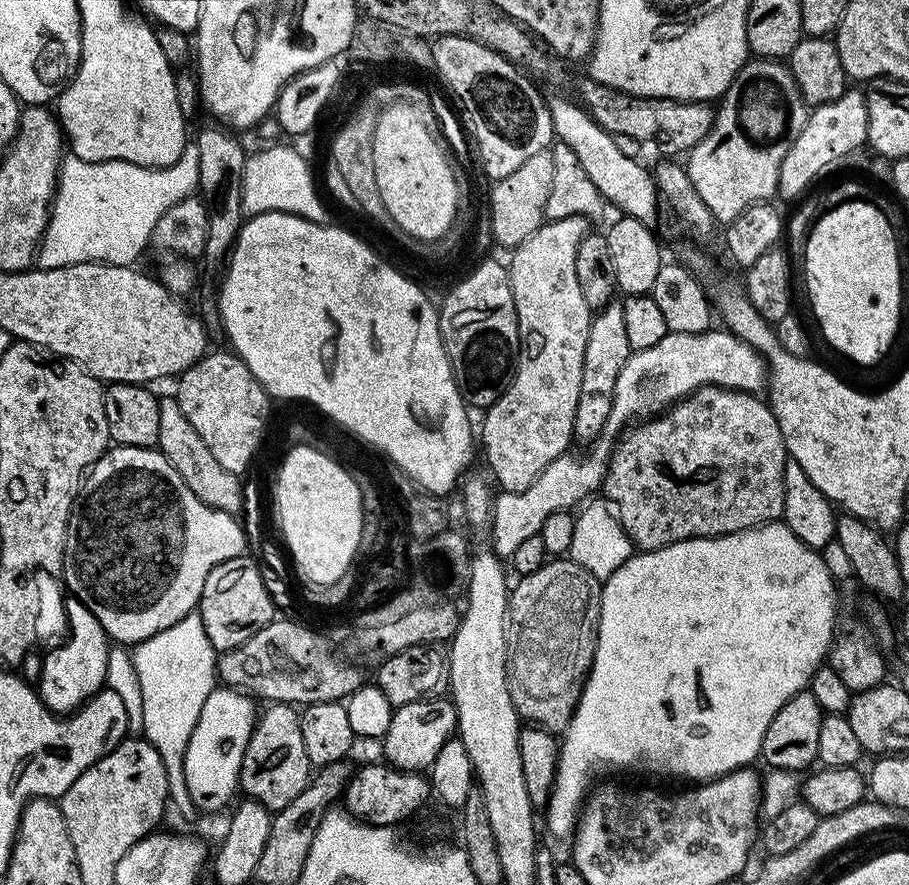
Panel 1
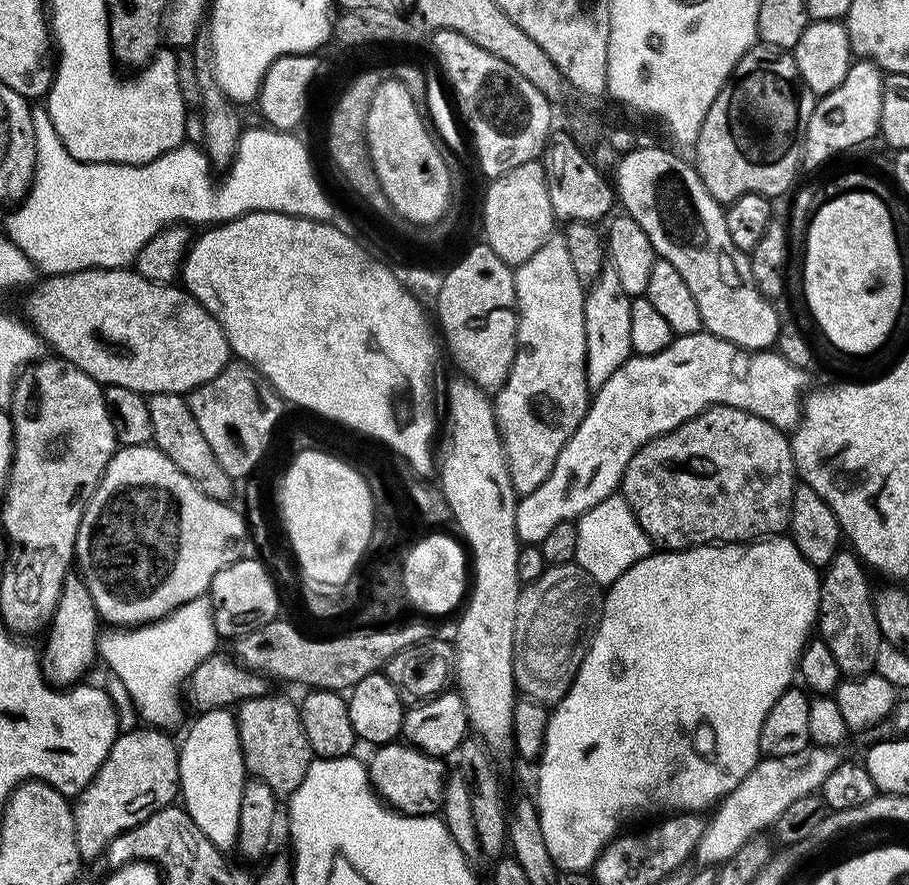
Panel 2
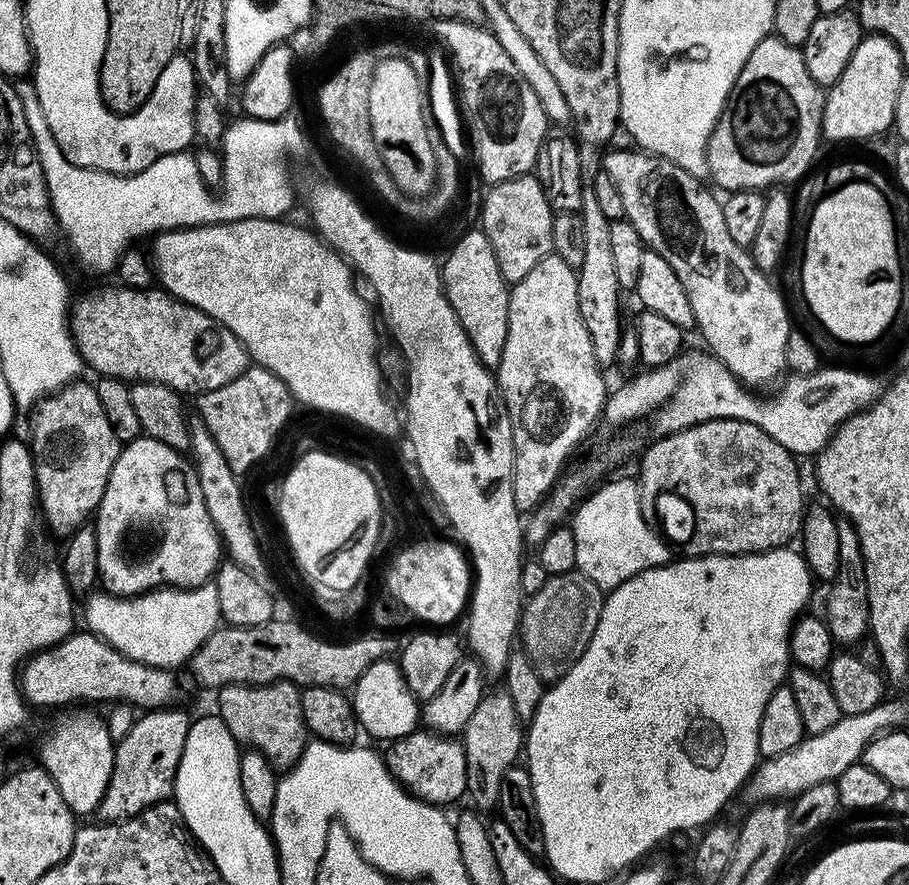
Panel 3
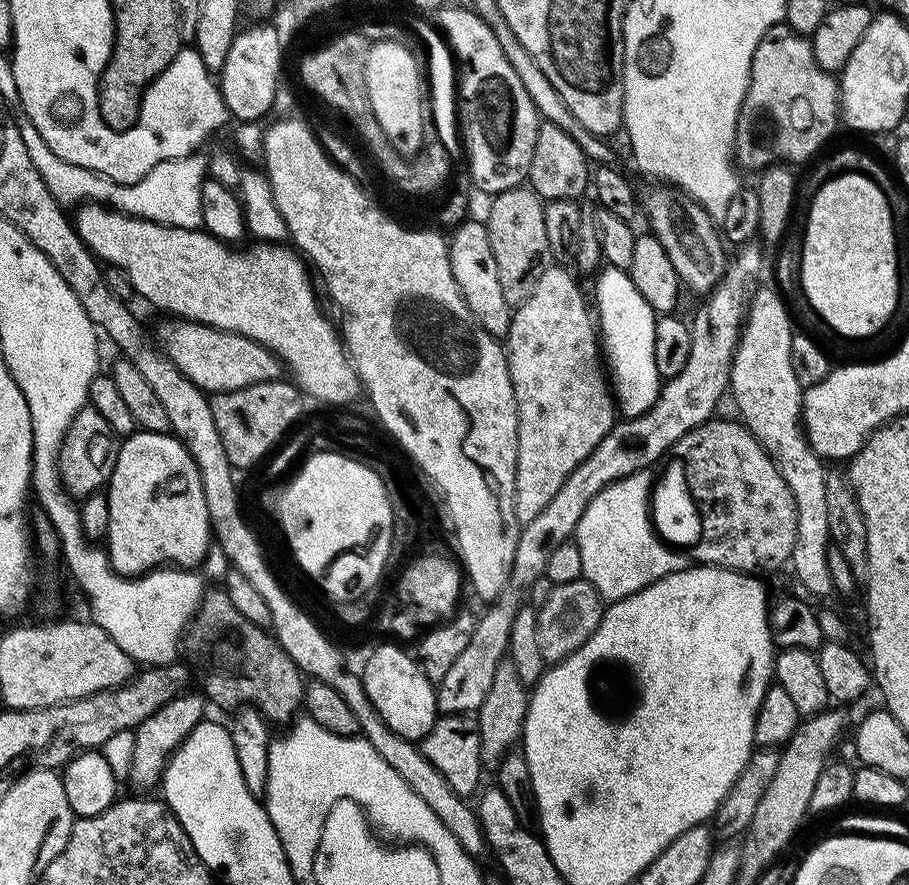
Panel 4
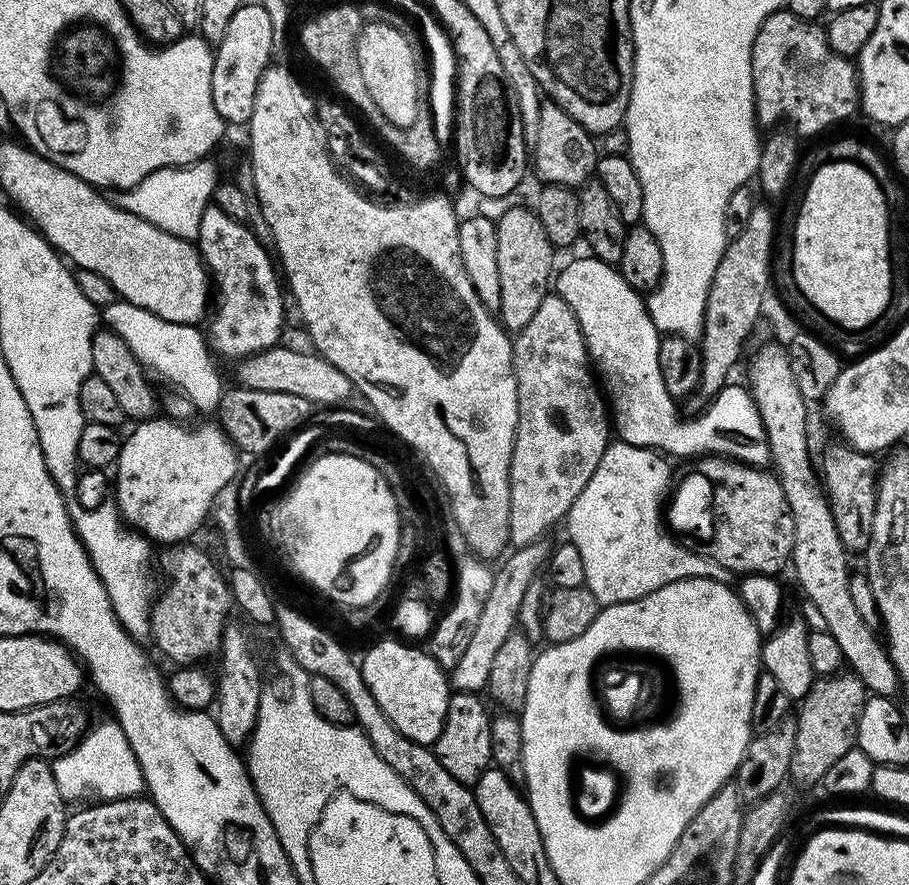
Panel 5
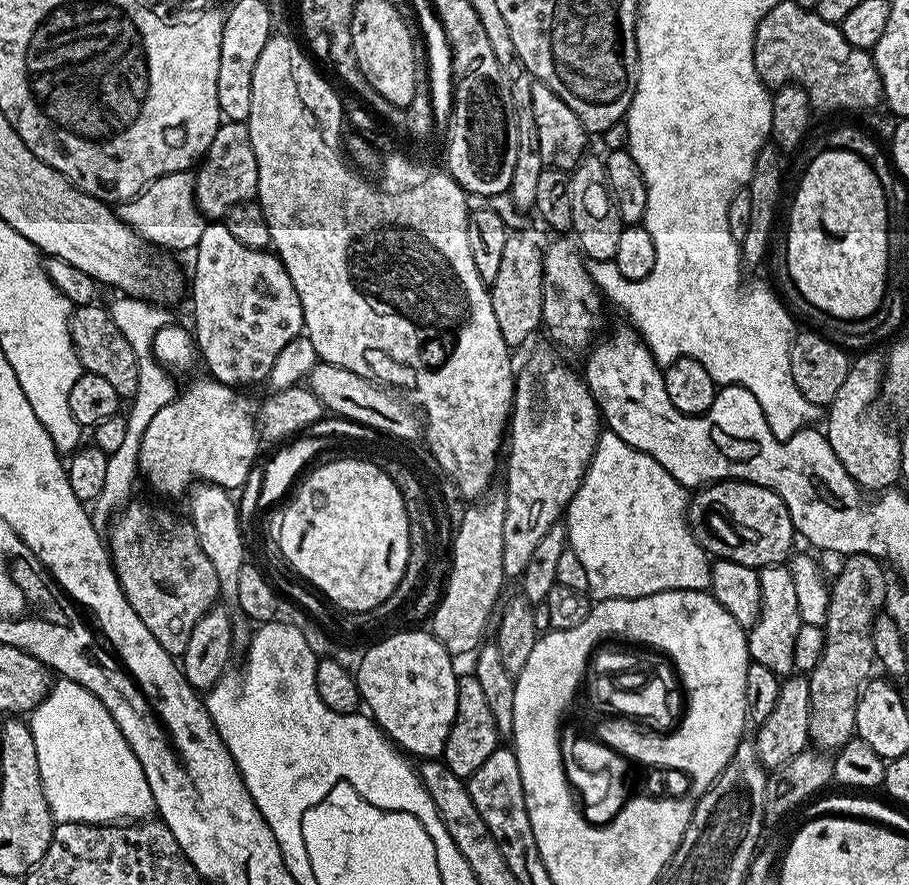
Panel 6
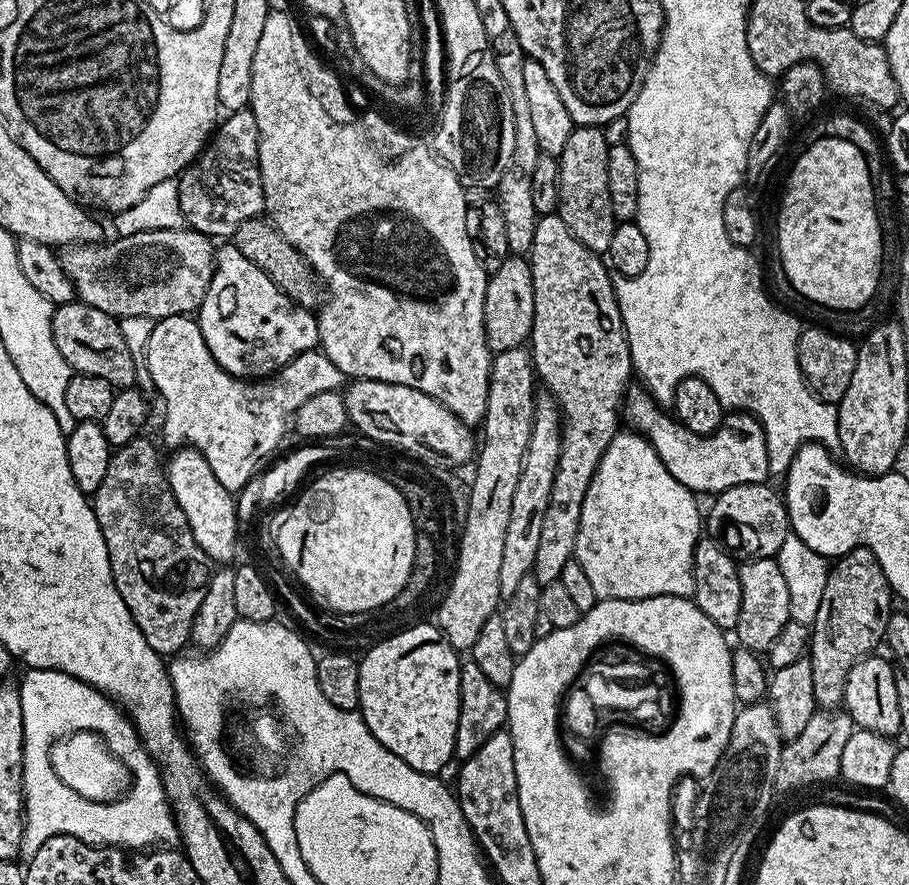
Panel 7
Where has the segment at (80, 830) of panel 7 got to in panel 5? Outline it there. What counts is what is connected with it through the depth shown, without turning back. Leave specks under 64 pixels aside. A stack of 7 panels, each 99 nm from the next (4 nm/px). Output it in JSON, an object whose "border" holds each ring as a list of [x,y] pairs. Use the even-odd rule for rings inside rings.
{"border":[[[108,718],[105,724],[100,724],[84,733],[79,744],[68,753],[67,756],[58,756],[51,761],[52,773],[58,782],[58,790],[62,794],[65,802],[80,800],[83,796],[92,796],[88,798],[99,798],[105,800],[125,800],[131,796],[139,796],[145,791],[144,775],[138,766],[138,758],[126,738],[126,734],[116,723],[115,719]]]}

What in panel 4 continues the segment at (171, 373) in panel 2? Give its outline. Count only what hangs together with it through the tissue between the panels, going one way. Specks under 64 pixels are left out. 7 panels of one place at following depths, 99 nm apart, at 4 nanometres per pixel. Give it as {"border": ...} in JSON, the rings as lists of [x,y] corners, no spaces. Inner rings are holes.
{"border":[[[168,318],[160,328],[162,352],[168,356],[206,394],[242,390],[258,382],[281,379],[282,362],[266,346],[241,336],[238,332],[224,332],[209,324],[195,324],[193,320]]]}

